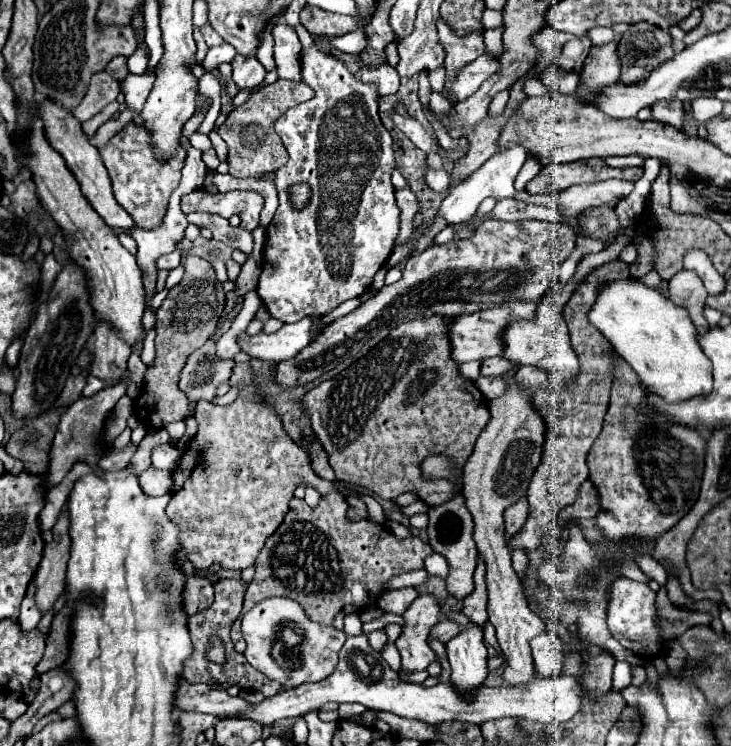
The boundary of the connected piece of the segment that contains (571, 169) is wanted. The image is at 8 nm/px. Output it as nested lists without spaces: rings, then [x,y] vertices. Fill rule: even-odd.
[[[579,159],[579,161],[565,163],[565,165],[543,167],[539,171],[539,175],[527,183],[525,189],[531,195],[537,195],[537,193],[559,195],[561,191],[565,191],[571,185],[607,179],[607,177],[611,177],[611,171],[623,171],[623,179],[639,179],[643,175],[641,167],[615,169],[615,167],[609,167],[603,159]]]

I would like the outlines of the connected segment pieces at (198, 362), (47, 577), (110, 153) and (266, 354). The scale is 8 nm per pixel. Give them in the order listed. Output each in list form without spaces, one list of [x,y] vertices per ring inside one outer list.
[[[211,335],[201,349],[189,355],[181,371],[179,389],[187,393],[193,405],[193,411],[195,411],[197,401],[201,399],[211,401],[213,397],[217,397],[217,387],[231,377],[235,359],[221,359],[217,357],[215,351],[217,351],[215,339]]]
[[[63,509],[55,527],[53,527],[53,541],[45,545],[43,559],[37,567],[33,577],[35,585],[35,603],[41,613],[47,613],[57,597],[63,593],[65,585],[65,569],[69,559],[69,517]]]
[[[129,123],[125,129],[121,129],[105,145],[105,149],[101,149],[103,163],[113,181],[115,199],[133,217],[137,227],[153,229],[153,227],[161,225],[161,219],[165,217],[165,211],[169,205],[169,197],[181,181],[181,169],[185,165],[185,155],[187,153],[179,147],[177,155],[173,159],[169,159],[169,163],[157,163],[157,159],[153,157],[153,151],[151,151],[147,131],[135,123]]]
[[[301,319],[301,323],[283,325],[273,335],[259,333],[255,337],[249,337],[247,333],[243,333],[239,345],[241,351],[249,353],[251,357],[259,357],[265,361],[285,361],[313,343],[313,339],[317,337],[315,327],[319,323],[321,319]]]

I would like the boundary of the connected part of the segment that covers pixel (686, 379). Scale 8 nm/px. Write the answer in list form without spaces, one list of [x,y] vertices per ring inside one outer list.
[[[627,277],[605,281],[597,291],[593,307],[589,309],[589,323],[597,327],[601,335],[613,345],[613,349],[633,367],[645,389],[649,387],[649,391],[661,395],[667,403],[677,403],[695,395],[707,395],[713,389],[713,365],[697,345],[697,329],[691,323],[689,313],[639,279]]]

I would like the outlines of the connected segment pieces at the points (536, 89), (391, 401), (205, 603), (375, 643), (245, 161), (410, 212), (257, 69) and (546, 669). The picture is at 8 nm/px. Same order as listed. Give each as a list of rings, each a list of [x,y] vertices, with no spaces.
[[[531,78],[525,82],[523,91],[529,97],[542,96],[545,94],[546,88],[541,80],[538,80],[537,78]]]
[[[445,317],[401,323],[337,377],[321,381],[307,391],[301,405],[311,415],[313,431],[329,455],[329,465],[333,467],[337,481],[361,485],[387,501],[395,501],[401,493],[413,491],[429,507],[433,507],[435,501],[437,505],[449,501],[455,493],[455,485],[445,479],[421,479],[419,463],[435,453],[445,453],[455,463],[465,463],[473,453],[475,439],[489,421],[487,399],[473,381],[467,381],[457,373],[457,363],[449,357]]]
[[[193,576],[186,580],[183,599],[185,599],[187,595],[189,595],[189,609],[185,607],[185,611],[187,611],[189,615],[193,615],[193,613],[203,611],[212,605],[214,601],[214,586],[207,578]]]
[[[377,629],[377,631],[371,631],[369,635],[369,643],[371,643],[371,647],[375,649],[375,651],[383,651],[385,649],[385,645],[387,645],[387,633],[385,633],[385,629]]]
[[[279,79],[273,85],[259,89],[257,93],[251,95],[249,101],[239,105],[219,127],[219,135],[229,147],[229,157],[227,157],[229,173],[237,179],[243,179],[259,173],[277,171],[279,167],[283,167],[287,163],[287,151],[285,145],[281,143],[281,137],[273,131],[273,127],[287,109],[303,101],[309,101],[311,97],[313,97],[313,89],[309,85]]]
[[[401,189],[401,191],[397,191],[397,205],[401,209],[401,231],[399,231],[399,235],[397,235],[399,239],[395,243],[399,245],[401,241],[409,239],[409,235],[413,231],[413,217],[417,213],[419,201],[417,201],[417,197],[415,197],[413,191]]]
[[[237,55],[233,61],[233,81],[239,89],[247,87],[247,89],[253,89],[253,87],[259,87],[265,79],[265,67],[257,61],[257,57],[243,57],[243,55]]]
[[[545,631],[531,641],[533,663],[539,677],[553,677],[561,673],[563,641],[555,631]]]

